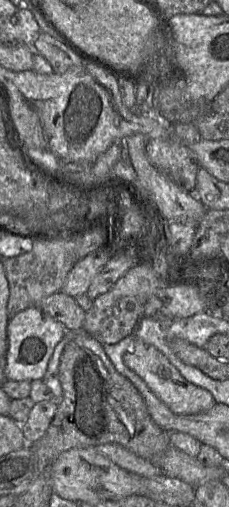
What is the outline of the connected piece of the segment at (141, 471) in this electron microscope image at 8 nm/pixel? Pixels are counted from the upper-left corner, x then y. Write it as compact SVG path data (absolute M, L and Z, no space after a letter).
M107 443L95 446L95 450L110 459L113 463L133 474L143 478L151 479L156 476L165 475L161 469L153 465L125 447L116 443Z

